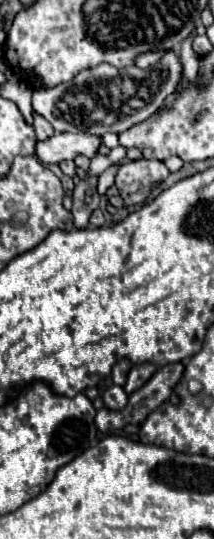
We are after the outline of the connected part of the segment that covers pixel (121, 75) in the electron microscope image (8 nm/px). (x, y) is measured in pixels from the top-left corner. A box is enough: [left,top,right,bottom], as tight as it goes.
[32,49,182,135]

